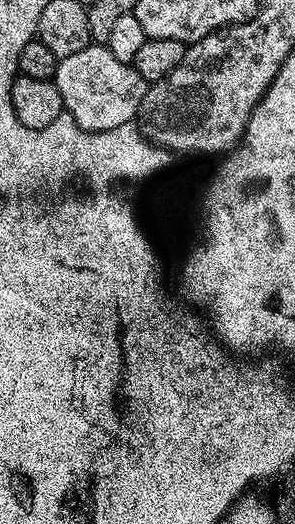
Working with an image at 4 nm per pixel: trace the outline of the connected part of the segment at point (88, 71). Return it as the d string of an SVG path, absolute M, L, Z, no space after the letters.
M95 43L75 54L61 57L53 77L65 111L82 129L86 129L86 116L90 116L90 120L102 120L102 124L90 124L90 132L106 131L131 123L138 115L143 98L138 96L138 88L118 92L118 88L114 88L114 80L130 80L130 84L134 84L134 80L143 79L133 65L120 62L110 48Z

